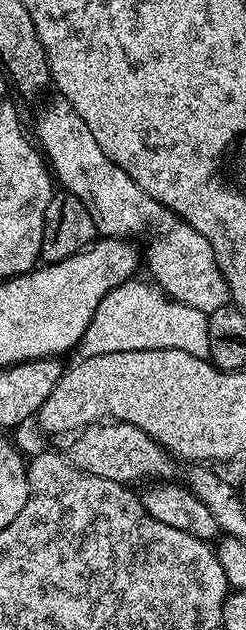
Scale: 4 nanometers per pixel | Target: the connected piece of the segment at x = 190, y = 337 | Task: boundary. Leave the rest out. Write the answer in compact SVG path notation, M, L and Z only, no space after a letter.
M132 279L113 287L97 303L97 311L93 311L93 319L85 331L82 341L77 349L83 357L93 355L105 355L113 351L145 351L146 349L176 349L177 351L189 351L189 355L207 357L209 351L209 327L207 326L207 314L189 307L185 303L175 301L167 296L158 285L150 280L139 281Z

